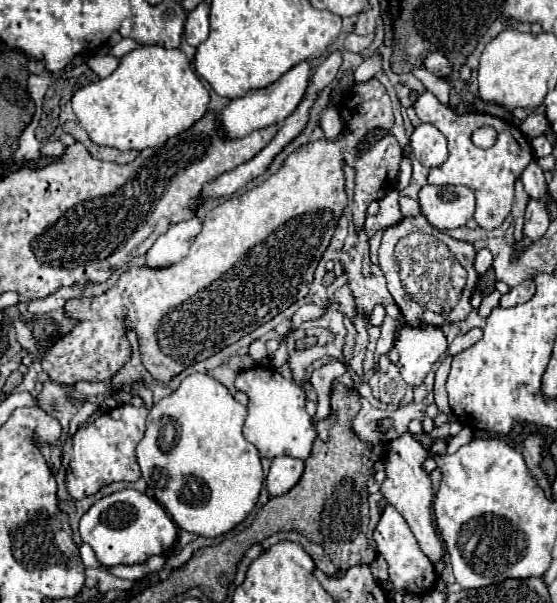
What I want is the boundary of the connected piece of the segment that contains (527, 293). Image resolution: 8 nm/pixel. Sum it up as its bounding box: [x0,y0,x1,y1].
[501,279,535,309]

